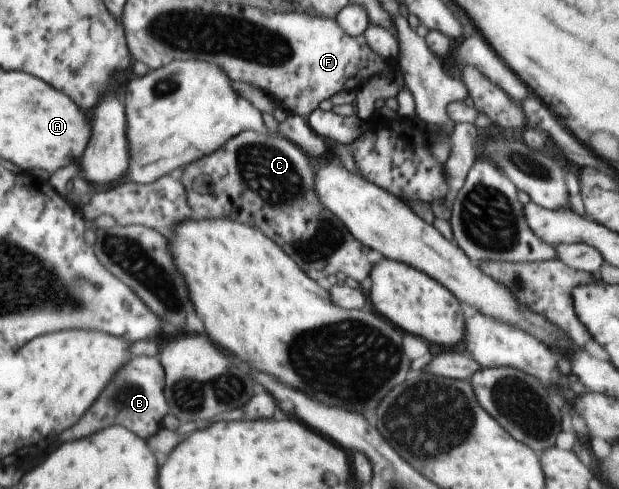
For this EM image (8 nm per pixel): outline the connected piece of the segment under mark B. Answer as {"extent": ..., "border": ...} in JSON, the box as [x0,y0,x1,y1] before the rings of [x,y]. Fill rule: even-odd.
{"extent":[63,355,170,442],"border":[[[133,355],[129,364],[113,378],[113,382],[109,382],[105,394],[101,394],[101,398],[97,400],[97,406],[93,406],[93,410],[89,410],[89,414],[85,414],[85,418],[77,426],[73,426],[73,430],[67,430],[63,434],[65,442],[87,438],[117,424],[129,428],[146,441],[164,428],[164,420],[170,408],[166,397],[166,372],[163,366],[159,366],[159,360],[158,357]]]}

